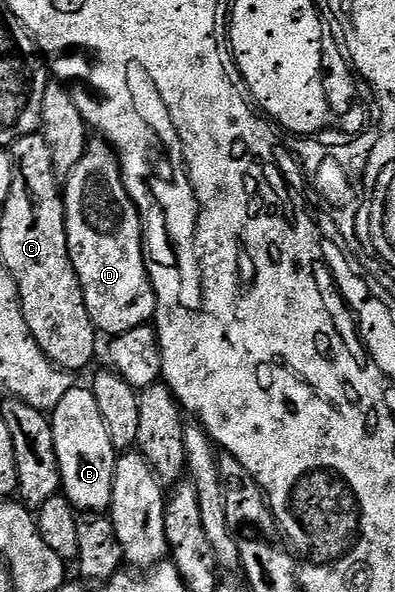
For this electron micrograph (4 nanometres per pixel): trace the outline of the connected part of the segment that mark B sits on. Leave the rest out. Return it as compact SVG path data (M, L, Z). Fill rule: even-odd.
M76 387L56 403L50 417L56 459L62 476L61 492L74 504L75 510L105 514L112 499L114 468L120 453L114 448L112 435L100 416L93 388Z

